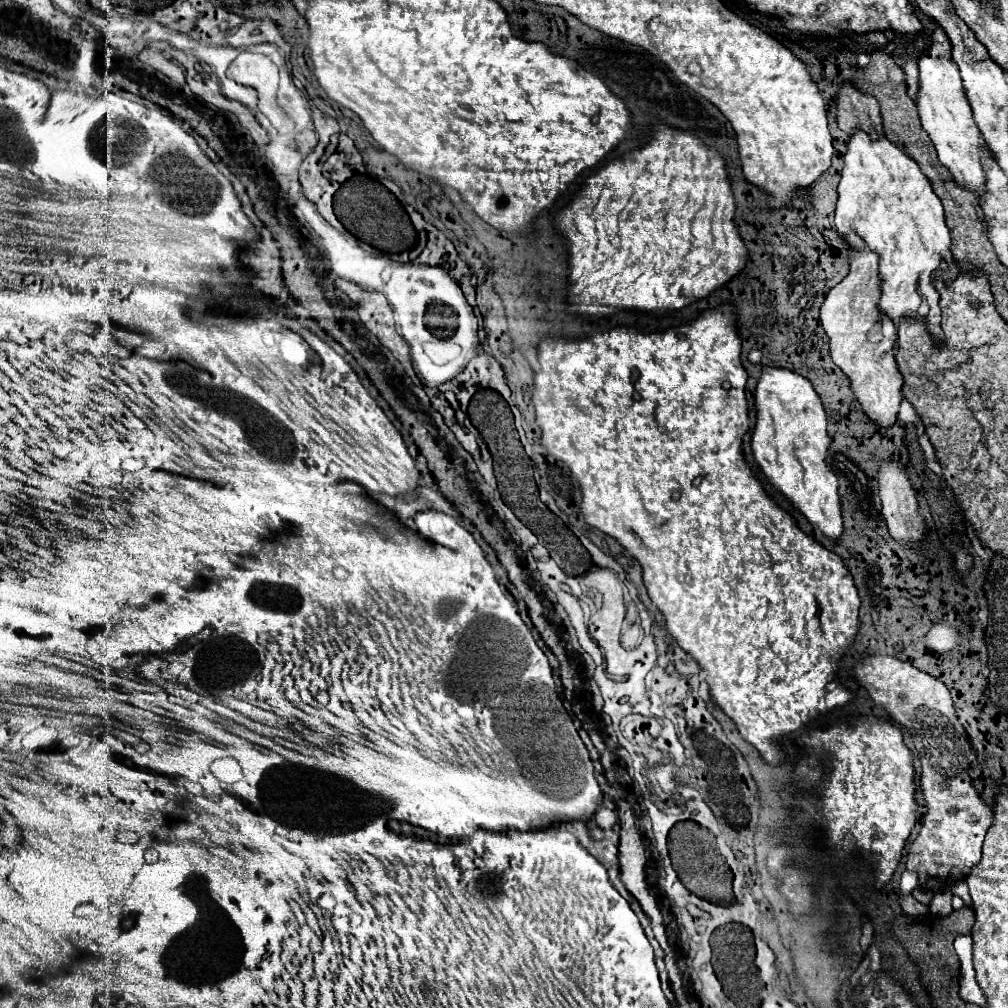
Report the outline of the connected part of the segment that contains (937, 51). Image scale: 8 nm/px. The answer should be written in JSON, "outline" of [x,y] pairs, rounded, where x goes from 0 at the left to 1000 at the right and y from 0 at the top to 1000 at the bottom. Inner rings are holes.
{"outline":[[[937,31],[925,33],[923,49],[913,57],[913,88],[911,88],[911,114],[915,120],[915,128],[921,132],[923,140],[931,150],[933,162],[944,172],[950,184],[968,191],[970,195],[978,189],[978,176],[972,164],[972,128],[964,116],[962,102],[958,98],[958,90],[950,72],[948,63],[944,61],[944,45]]]}

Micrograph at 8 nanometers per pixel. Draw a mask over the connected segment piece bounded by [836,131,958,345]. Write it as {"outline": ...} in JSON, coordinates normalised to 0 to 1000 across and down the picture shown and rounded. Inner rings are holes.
{"outline":[[[849,130],[843,136],[841,152],[837,154],[835,178],[831,182],[829,229],[835,237],[847,229],[871,253],[875,277],[871,309],[891,322],[891,316],[907,314],[919,295],[923,303],[919,326],[925,330],[925,336],[935,342],[937,330],[933,326],[933,293],[927,285],[927,277],[931,275],[942,283],[950,275],[950,265],[946,263],[942,251],[942,227],[937,221],[935,201],[911,162],[905,160],[897,148],[885,144],[877,134]],[[935,261],[940,261],[940,265],[935,267]]]}

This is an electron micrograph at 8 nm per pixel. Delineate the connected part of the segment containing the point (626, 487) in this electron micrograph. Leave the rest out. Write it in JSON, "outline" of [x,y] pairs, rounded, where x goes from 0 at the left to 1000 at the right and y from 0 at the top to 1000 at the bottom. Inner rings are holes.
{"outline":[[[718,303],[712,309],[700,309],[690,318],[663,326],[659,330],[637,330],[631,326],[613,324],[603,330],[591,330],[577,338],[540,336],[534,344],[536,368],[530,374],[528,400],[532,404],[532,420],[538,426],[538,441],[550,455],[558,457],[565,472],[573,477],[577,485],[577,511],[581,519],[609,533],[635,559],[639,580],[647,598],[659,610],[663,628],[681,648],[685,648],[692,656],[710,699],[726,715],[730,715],[734,729],[754,745],[760,757],[774,759],[778,747],[774,745],[772,733],[776,729],[792,725],[812,707],[819,707],[821,703],[839,699],[845,693],[845,688],[839,682],[831,680],[829,684],[819,686],[819,680],[829,674],[831,654],[851,628],[853,592],[847,582],[845,570],[837,563],[835,555],[829,549],[817,545],[804,531],[800,531],[788,519],[784,509],[780,509],[762,493],[754,475],[746,471],[746,465],[738,455],[736,434],[744,426],[744,418],[738,392],[740,368],[734,358],[734,334],[730,330],[728,316],[730,314],[726,305]],[[669,487],[675,487],[673,497],[667,495]]]}

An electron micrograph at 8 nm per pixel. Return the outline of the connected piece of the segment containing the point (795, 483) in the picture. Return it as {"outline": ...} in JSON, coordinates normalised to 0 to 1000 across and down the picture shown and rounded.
{"outline":[[[758,364],[750,384],[750,406],[746,447],[756,469],[819,533],[833,533],[831,477],[817,457],[825,436],[819,430],[819,408],[806,380],[782,366]]]}

